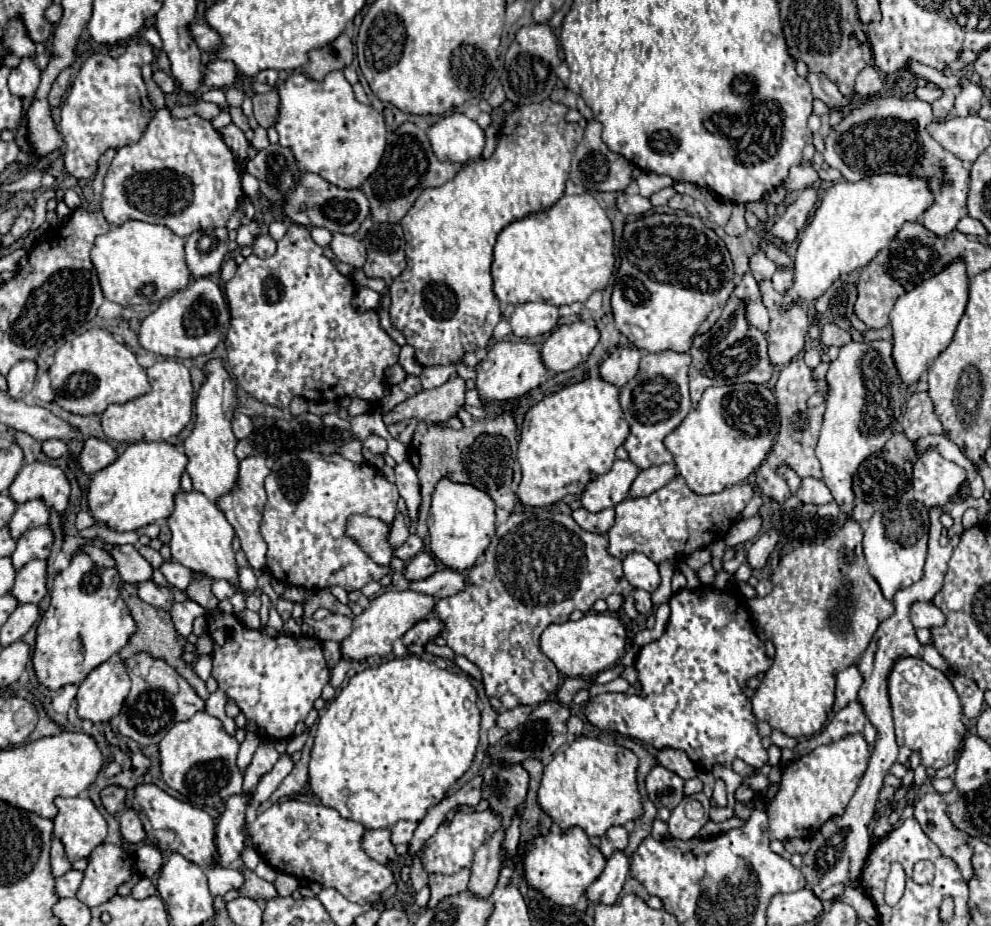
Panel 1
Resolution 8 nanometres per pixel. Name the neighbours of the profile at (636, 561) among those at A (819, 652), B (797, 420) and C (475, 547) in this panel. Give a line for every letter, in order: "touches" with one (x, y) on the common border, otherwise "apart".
A: apart
B: apart
C: apart

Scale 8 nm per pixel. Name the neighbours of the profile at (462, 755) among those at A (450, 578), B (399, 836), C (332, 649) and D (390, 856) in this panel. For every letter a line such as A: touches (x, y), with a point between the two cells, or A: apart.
A: apart
B: touches (401, 820)
C: apart
D: touches (377, 829)

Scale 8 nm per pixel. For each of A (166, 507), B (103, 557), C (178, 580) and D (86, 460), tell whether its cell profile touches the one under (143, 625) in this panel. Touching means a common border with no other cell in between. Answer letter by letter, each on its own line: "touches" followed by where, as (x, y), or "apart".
A: apart
B: apart
C: apart
D: apart

